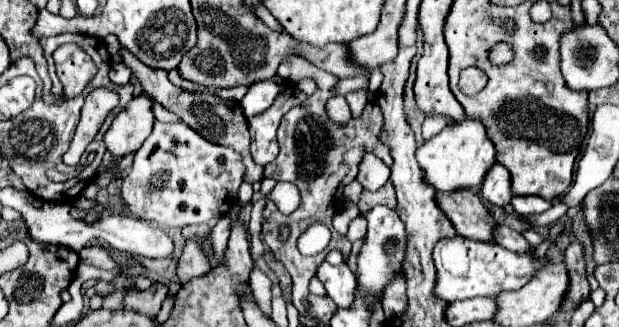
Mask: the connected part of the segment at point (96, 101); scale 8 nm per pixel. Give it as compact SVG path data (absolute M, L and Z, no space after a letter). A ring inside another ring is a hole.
M104 87L97 88L89 94L89 98L85 98L85 104L81 108L81 118L75 130L75 136L71 140L69 150L65 152L65 164L75 166L79 164L81 154L85 152L85 148L93 142L95 134L99 132L103 120L107 118L107 114L118 105L119 94L111 92Z

